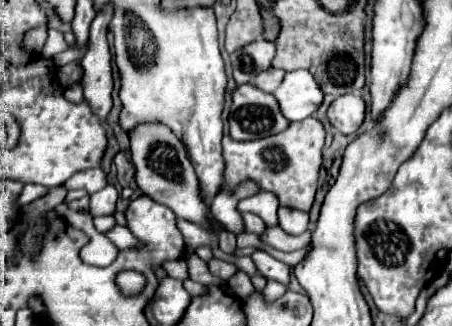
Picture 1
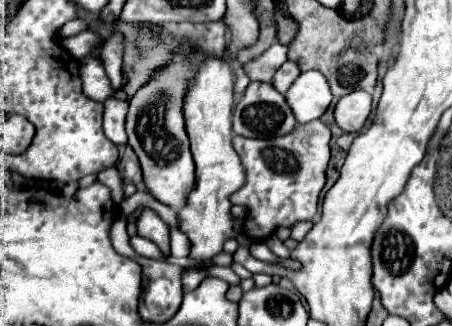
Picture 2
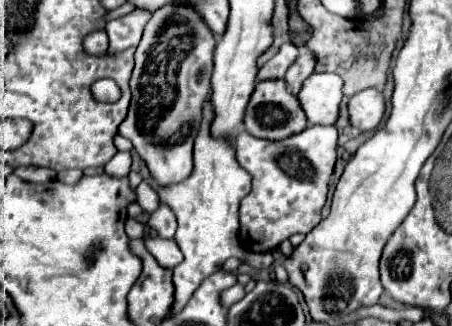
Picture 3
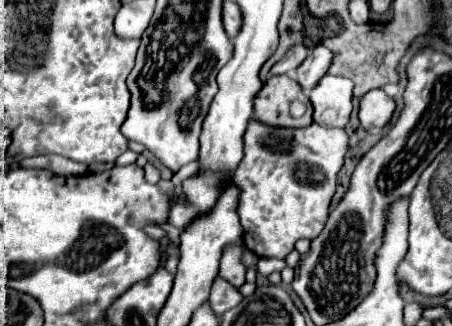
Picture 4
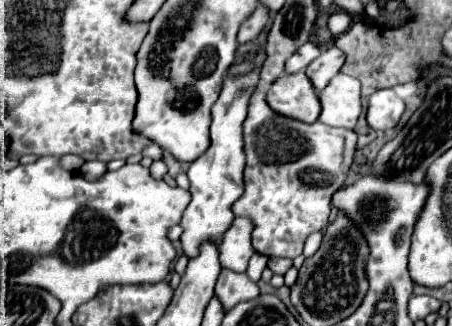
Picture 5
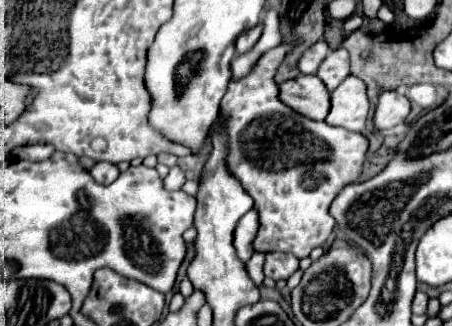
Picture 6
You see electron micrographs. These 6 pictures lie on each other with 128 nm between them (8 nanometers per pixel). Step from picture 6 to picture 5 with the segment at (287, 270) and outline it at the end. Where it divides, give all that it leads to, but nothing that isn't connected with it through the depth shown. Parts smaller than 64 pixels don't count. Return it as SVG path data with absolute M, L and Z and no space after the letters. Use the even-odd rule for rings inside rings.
M270 258L270 260L268 260L268 268L270 268L274 274L284 276L286 270L292 268L292 260L290 260L290 258Z

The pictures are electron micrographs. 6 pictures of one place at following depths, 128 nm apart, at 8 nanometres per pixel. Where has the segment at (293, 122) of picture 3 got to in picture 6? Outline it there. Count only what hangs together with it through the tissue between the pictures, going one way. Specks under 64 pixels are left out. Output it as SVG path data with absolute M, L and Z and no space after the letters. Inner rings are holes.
M304 76L280 84L280 100L312 120L324 120L330 112L330 92L318 76Z

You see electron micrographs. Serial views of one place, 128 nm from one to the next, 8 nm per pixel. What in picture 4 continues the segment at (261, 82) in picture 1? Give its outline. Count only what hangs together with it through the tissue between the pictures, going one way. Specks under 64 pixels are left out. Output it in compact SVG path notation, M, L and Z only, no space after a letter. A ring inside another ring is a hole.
M318 44L314 48L314 54L308 56L298 66L298 70L294 72L294 78L298 80L304 92L310 92L320 82L320 78L328 72L330 64L332 64L332 52L328 52L328 48L324 48L322 44Z

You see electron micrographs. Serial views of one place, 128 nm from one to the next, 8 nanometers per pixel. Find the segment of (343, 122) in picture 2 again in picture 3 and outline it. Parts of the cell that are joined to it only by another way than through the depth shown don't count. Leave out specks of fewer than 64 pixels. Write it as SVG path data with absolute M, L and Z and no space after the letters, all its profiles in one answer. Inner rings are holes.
M376 88L374 90L362 90L350 100L348 110L350 110L350 122L354 128L374 130L386 112L384 94Z

